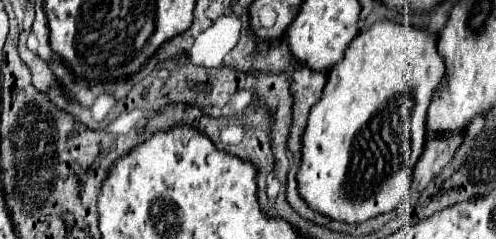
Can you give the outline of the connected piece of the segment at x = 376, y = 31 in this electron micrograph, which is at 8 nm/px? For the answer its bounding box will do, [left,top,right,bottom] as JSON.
[297,21,445,223]

